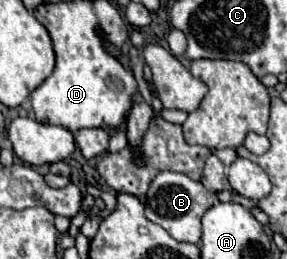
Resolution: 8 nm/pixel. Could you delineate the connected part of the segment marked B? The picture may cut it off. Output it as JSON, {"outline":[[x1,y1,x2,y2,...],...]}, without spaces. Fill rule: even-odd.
{"outline":[[164,170,156,174,146,194,146,218,158,226,162,226,174,240,178,242,200,242,200,218,214,204,212,194,196,180,188,178,180,172]]}

